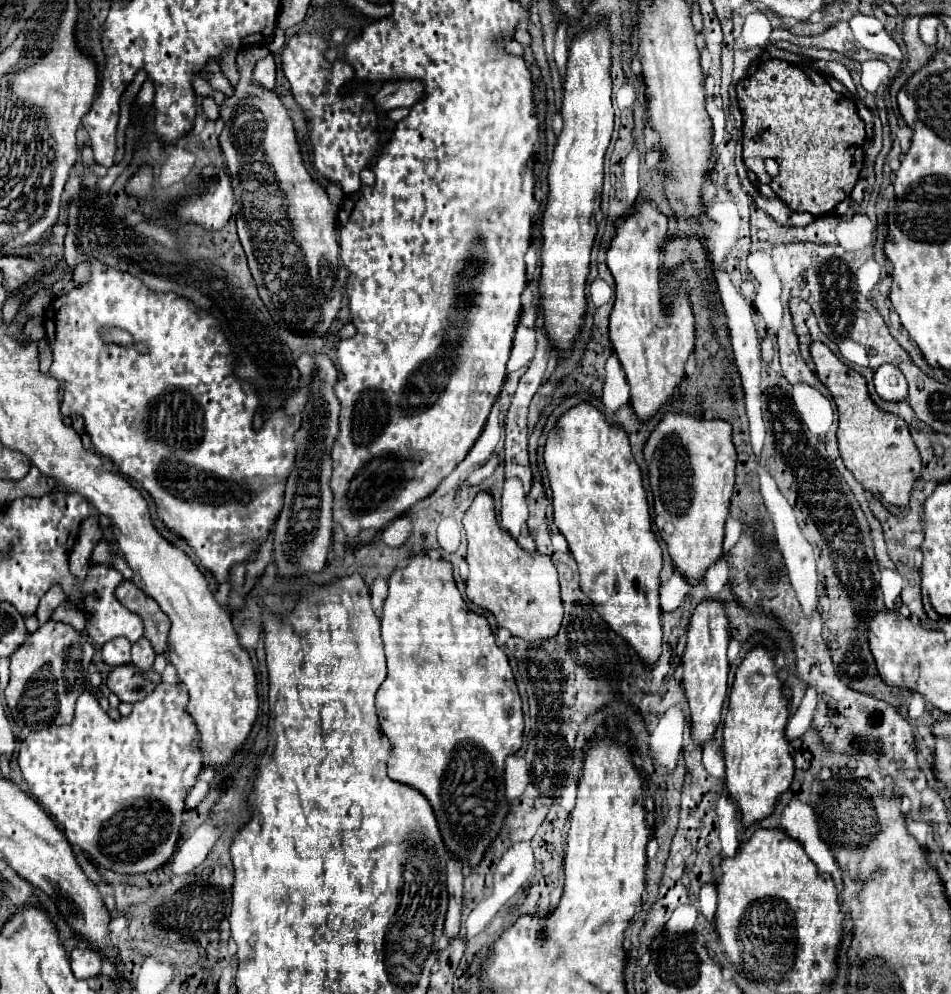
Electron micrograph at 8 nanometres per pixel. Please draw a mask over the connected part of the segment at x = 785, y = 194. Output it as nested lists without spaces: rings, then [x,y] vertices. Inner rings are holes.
[[[786,60],[766,62],[756,74],[740,80],[736,92],[744,114],[744,164],[760,182],[768,184],[794,212],[810,212],[814,216],[822,216],[834,210],[838,202],[850,198],[864,164],[862,146],[866,142],[864,120],[858,116],[854,100],[834,92],[816,70],[798,68]],[[770,156],[780,164],[780,174],[774,178],[764,170],[764,158]]]

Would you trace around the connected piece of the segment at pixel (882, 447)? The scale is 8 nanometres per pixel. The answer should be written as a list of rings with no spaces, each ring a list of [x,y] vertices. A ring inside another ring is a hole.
[[[814,342],[810,354],[820,382],[830,390],[838,406],[838,444],[844,466],[854,474],[864,490],[884,504],[886,510],[896,516],[906,516],[910,510],[910,492],[922,472],[922,458],[910,436],[908,424],[900,416],[890,416],[880,410],[870,400],[866,380],[846,366],[826,344]]]

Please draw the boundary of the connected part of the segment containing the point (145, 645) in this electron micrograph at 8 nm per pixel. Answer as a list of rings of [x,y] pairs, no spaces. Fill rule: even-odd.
[[[142,636],[138,642],[132,644],[132,664],[136,668],[150,670],[152,664],[154,664],[154,656],[156,656],[156,652],[154,652],[154,648],[152,648],[148,638]]]

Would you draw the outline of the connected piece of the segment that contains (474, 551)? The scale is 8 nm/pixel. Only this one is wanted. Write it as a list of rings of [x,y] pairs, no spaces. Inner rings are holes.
[[[480,492],[474,498],[472,506],[464,514],[464,530],[468,540],[466,562],[470,568],[466,582],[468,598],[490,610],[496,616],[498,626],[510,630],[512,636],[538,640],[558,634],[562,622],[562,600],[558,572],[552,558],[540,552],[524,550],[510,536],[510,532],[498,524],[494,496],[490,492]]]

